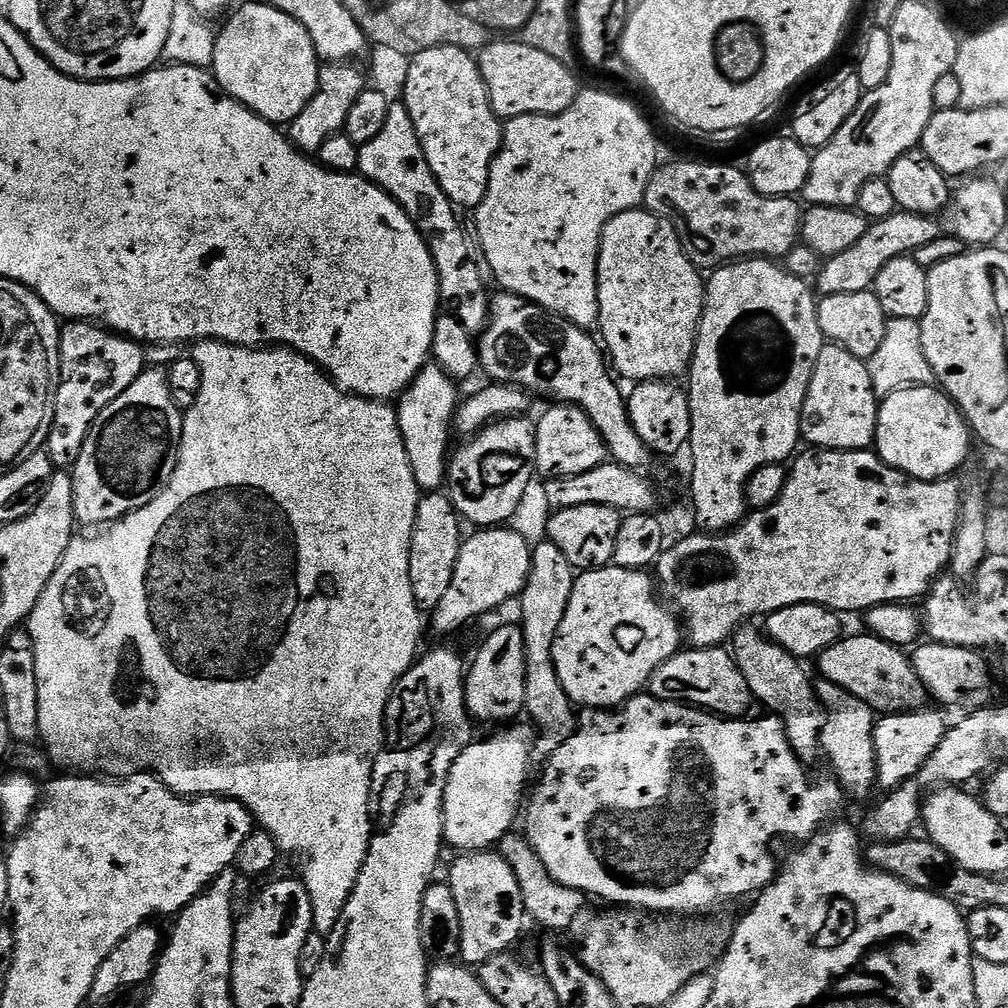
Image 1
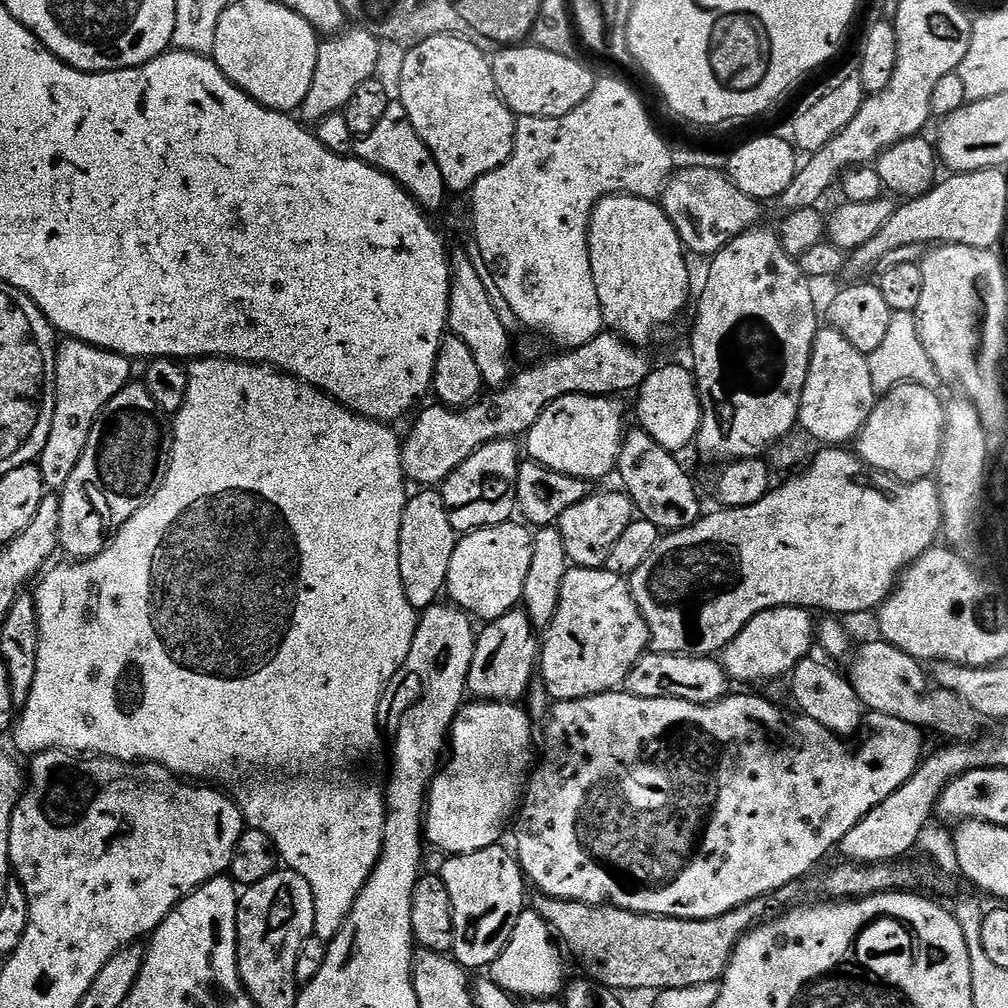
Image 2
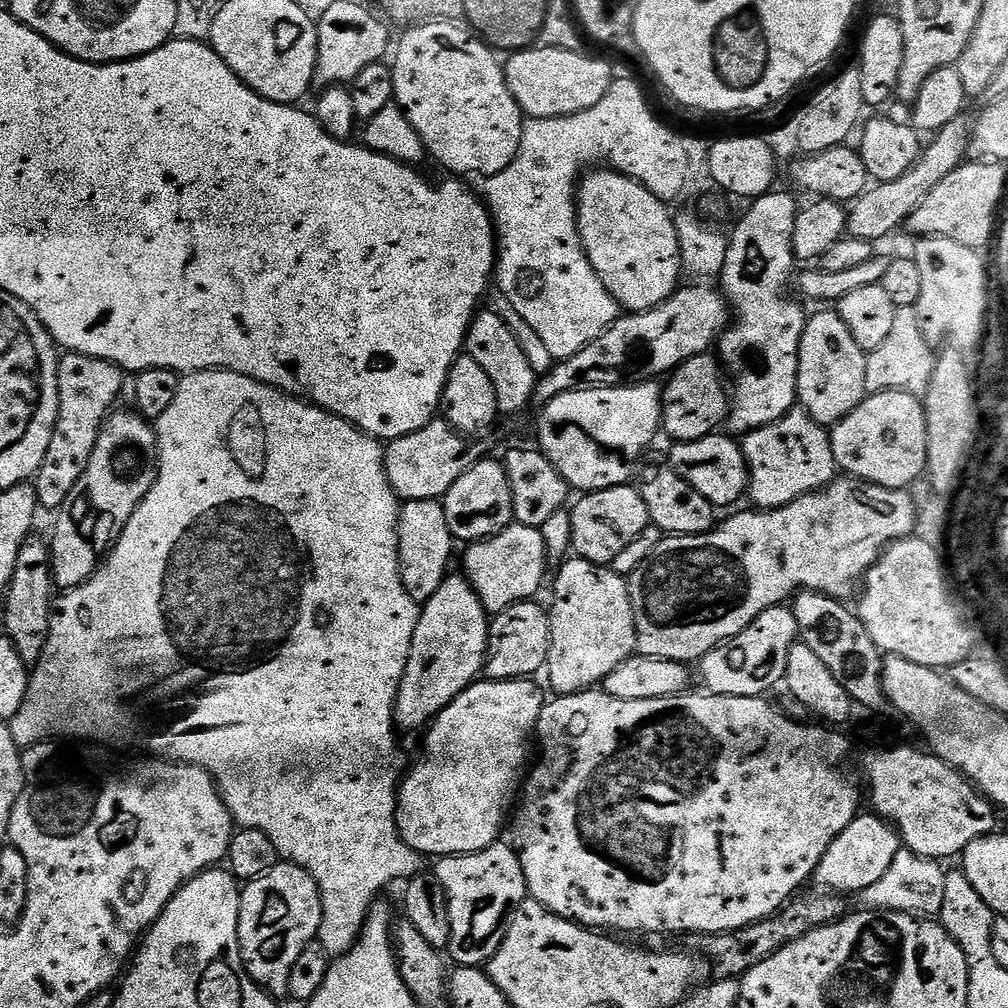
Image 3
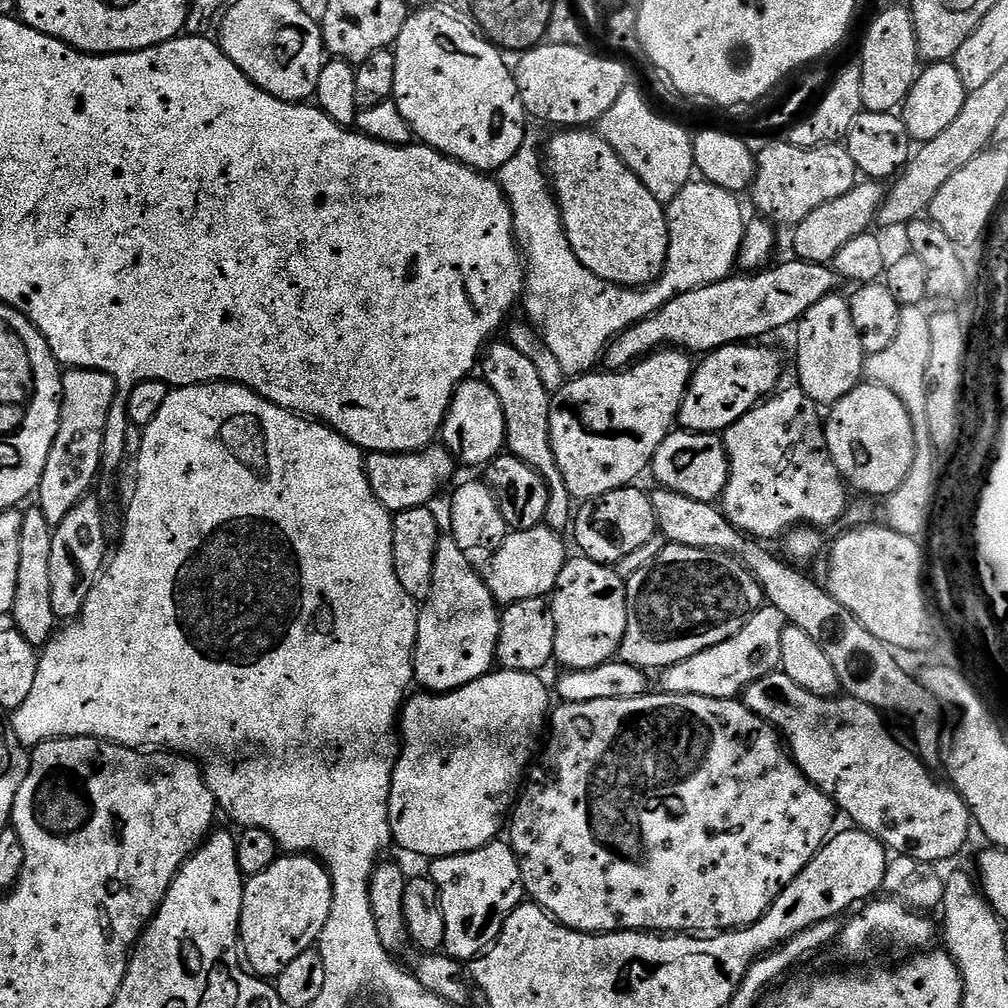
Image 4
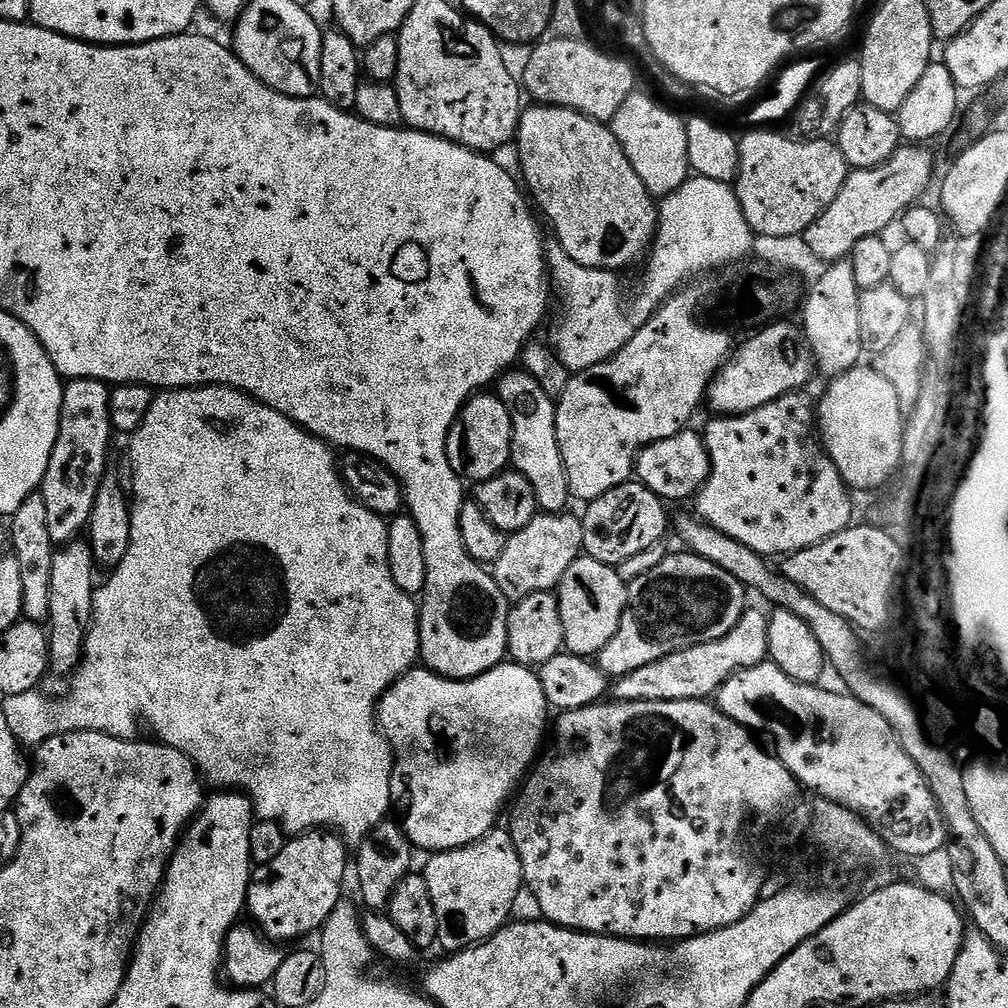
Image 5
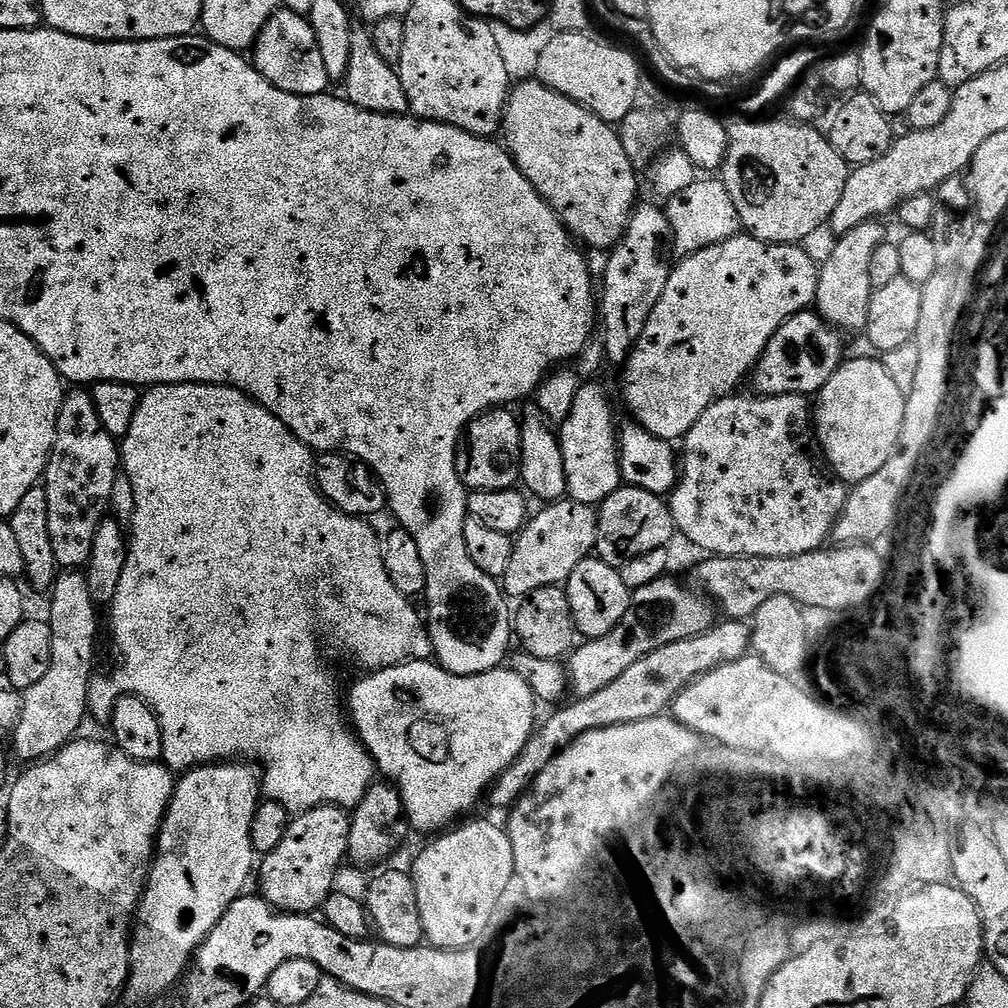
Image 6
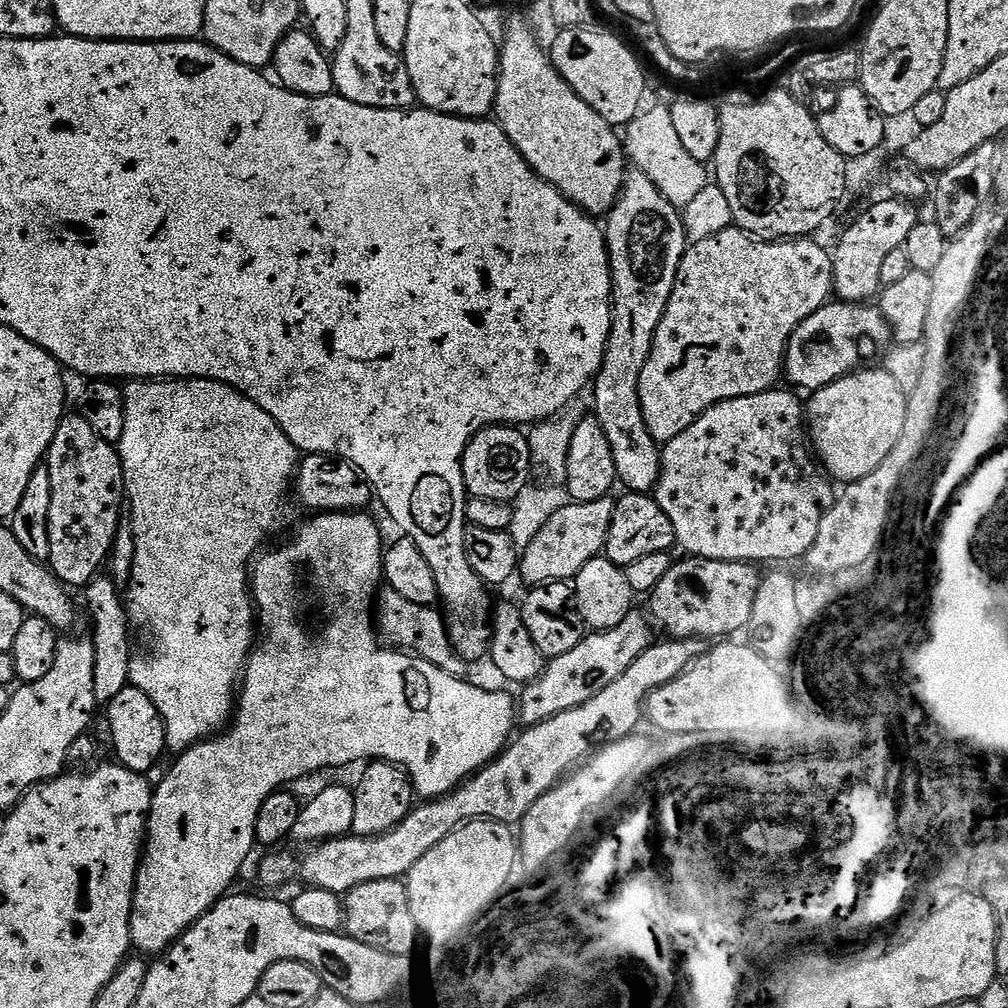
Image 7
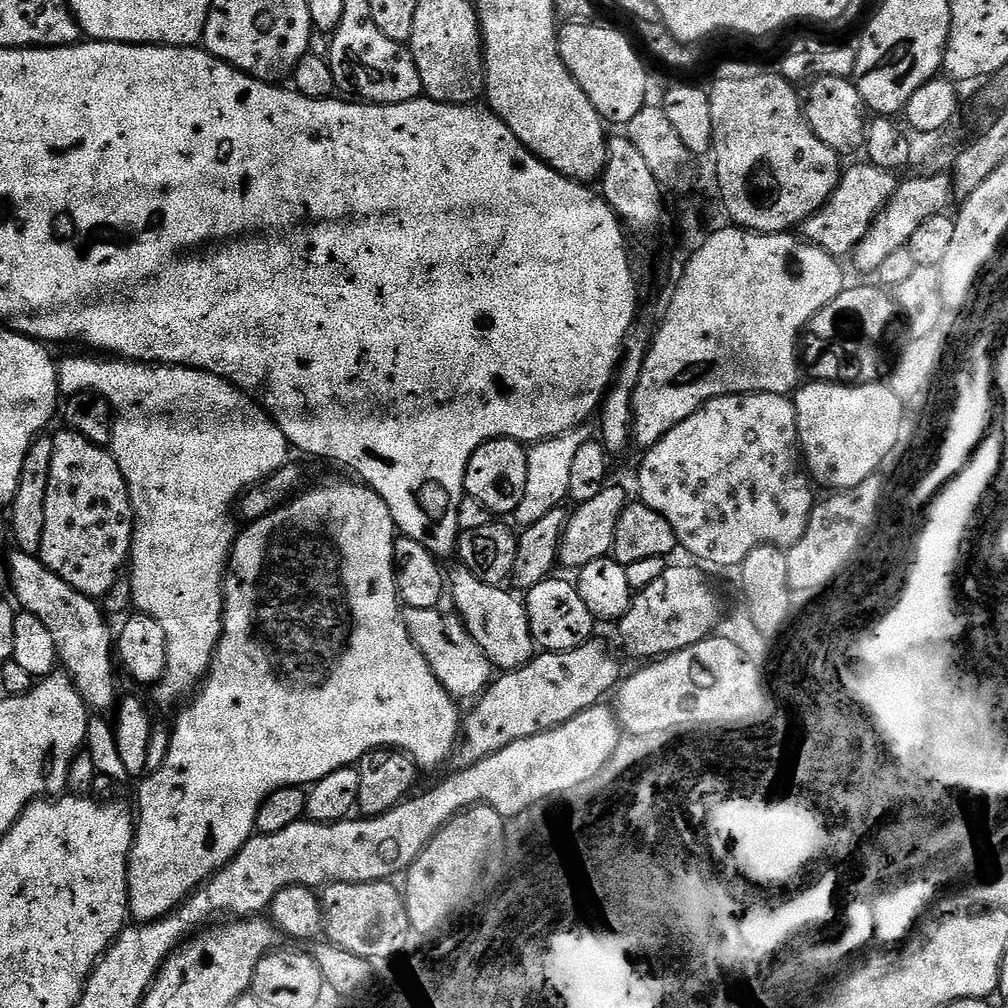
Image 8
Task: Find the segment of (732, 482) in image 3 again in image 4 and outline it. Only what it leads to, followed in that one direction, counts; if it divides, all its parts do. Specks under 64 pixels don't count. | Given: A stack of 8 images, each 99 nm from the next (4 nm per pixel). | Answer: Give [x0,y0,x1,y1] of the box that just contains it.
[650,430,728,504]

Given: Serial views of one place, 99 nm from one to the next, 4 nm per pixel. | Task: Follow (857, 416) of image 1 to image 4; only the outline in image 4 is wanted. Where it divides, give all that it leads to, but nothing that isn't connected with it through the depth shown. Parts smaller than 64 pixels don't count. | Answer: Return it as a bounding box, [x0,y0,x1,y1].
[794,294,866,406]

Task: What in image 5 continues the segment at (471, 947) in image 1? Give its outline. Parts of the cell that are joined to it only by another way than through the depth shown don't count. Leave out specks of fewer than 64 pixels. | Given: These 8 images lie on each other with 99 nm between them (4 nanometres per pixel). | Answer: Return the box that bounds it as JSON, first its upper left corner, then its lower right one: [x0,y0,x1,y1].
[422,827,525,954]

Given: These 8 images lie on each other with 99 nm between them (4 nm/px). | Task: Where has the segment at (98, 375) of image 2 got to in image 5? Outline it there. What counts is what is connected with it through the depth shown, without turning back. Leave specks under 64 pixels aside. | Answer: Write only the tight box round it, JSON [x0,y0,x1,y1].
[39,378,114,546]

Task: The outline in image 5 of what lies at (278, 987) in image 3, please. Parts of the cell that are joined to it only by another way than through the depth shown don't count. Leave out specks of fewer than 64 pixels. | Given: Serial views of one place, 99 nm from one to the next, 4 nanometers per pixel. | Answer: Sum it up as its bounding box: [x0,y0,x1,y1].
[246,830,350,942]

